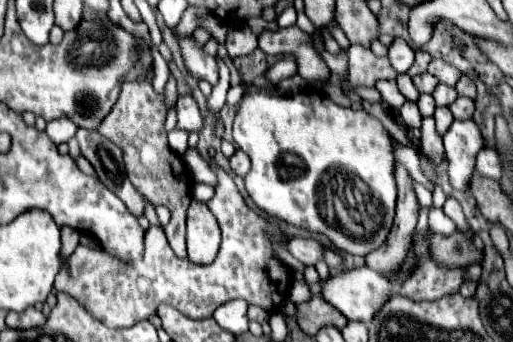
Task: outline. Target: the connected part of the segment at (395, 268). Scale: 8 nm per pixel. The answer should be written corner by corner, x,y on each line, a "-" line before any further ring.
396,162
396,184
398,184
398,204
390,236
386,244
382,244
382,248
366,256
366,266
382,276
394,276
400,272
408,256
406,252
410,250
410,242
420,212
416,194
412,190
412,178
402,162

